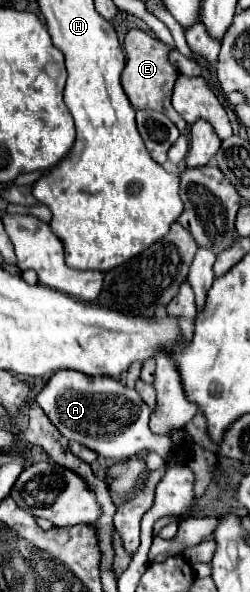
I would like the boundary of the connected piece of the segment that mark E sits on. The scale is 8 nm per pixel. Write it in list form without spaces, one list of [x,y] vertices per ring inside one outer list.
[[[131,29],[127,33],[123,49],[125,49],[127,63],[125,63],[125,69],[121,73],[121,85],[123,85],[131,105],[135,109],[163,111],[177,125],[179,131],[185,131],[185,127],[187,127],[185,119],[171,107],[171,91],[173,91],[173,85],[179,77],[179,71],[169,61],[171,49],[165,43],[161,43],[157,37],[153,37],[151,33],[145,33],[139,29]]]

